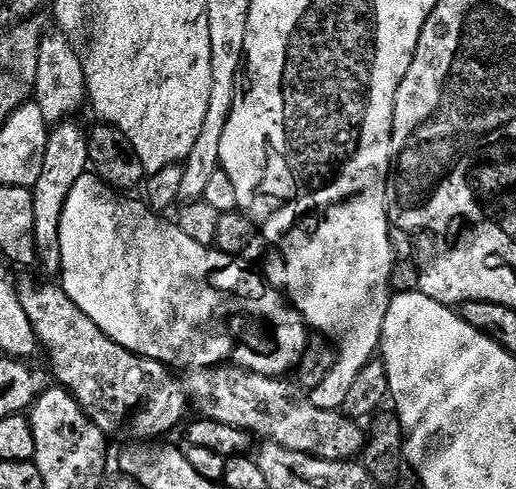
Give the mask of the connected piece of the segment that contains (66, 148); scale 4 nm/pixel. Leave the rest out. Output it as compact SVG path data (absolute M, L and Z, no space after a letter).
M63 122L49 133L47 154L39 181L33 186L34 193L34 242L36 256L48 271L57 273L62 267L60 258L60 218L64 214L64 202L76 186L76 182L90 168L88 132L74 122Z

